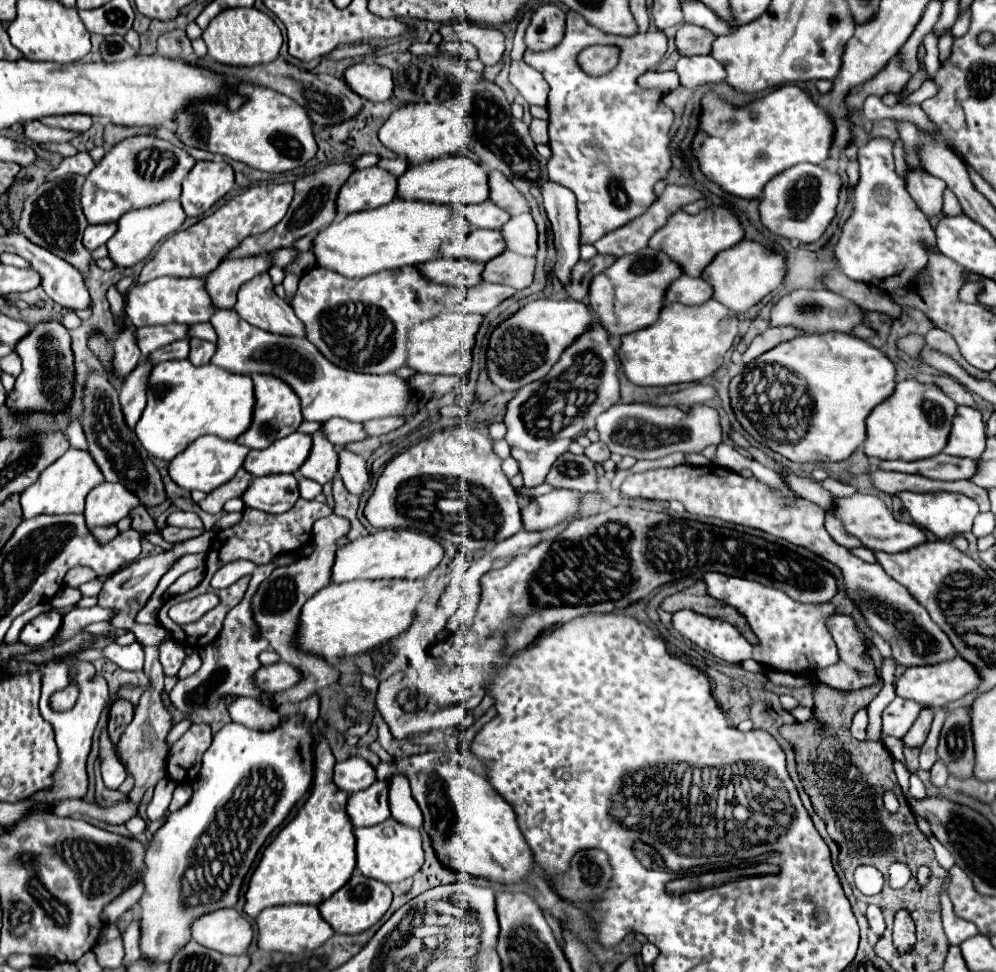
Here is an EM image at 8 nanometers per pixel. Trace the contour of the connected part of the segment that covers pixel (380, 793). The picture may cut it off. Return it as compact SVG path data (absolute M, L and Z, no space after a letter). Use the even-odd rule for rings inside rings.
M374 782L372 786L350 794L346 808L352 824L358 826L374 826L390 818L388 808L388 782Z

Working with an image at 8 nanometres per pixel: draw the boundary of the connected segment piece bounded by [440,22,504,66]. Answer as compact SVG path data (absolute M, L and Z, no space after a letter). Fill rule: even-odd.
M452 22L440 28L442 38L450 40L466 40L478 48L478 56L486 66L498 64L504 54L504 34L494 26L478 26L470 22Z

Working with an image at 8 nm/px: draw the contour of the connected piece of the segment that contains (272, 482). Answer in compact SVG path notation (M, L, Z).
M270 474L254 478L250 488L242 496L246 506L270 514L290 510L298 498L298 480L294 478L294 474Z

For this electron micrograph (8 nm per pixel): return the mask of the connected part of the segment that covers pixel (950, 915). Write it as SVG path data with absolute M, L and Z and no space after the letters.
M950 874L940 890L940 904L942 904L942 922L944 922L944 932L950 940L950 944L962 944L964 940L972 938L978 934L978 928L970 924L968 920L962 920L960 916L954 914L954 908L948 898L948 884L950 884Z

